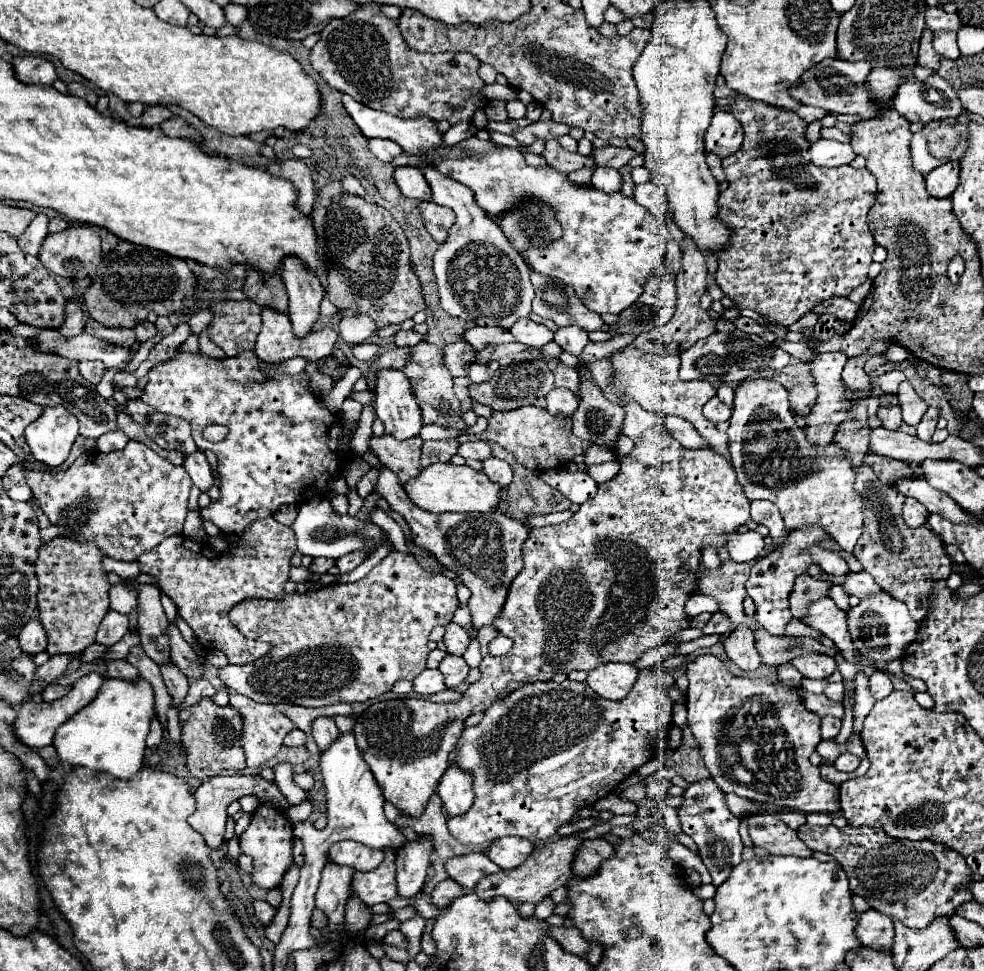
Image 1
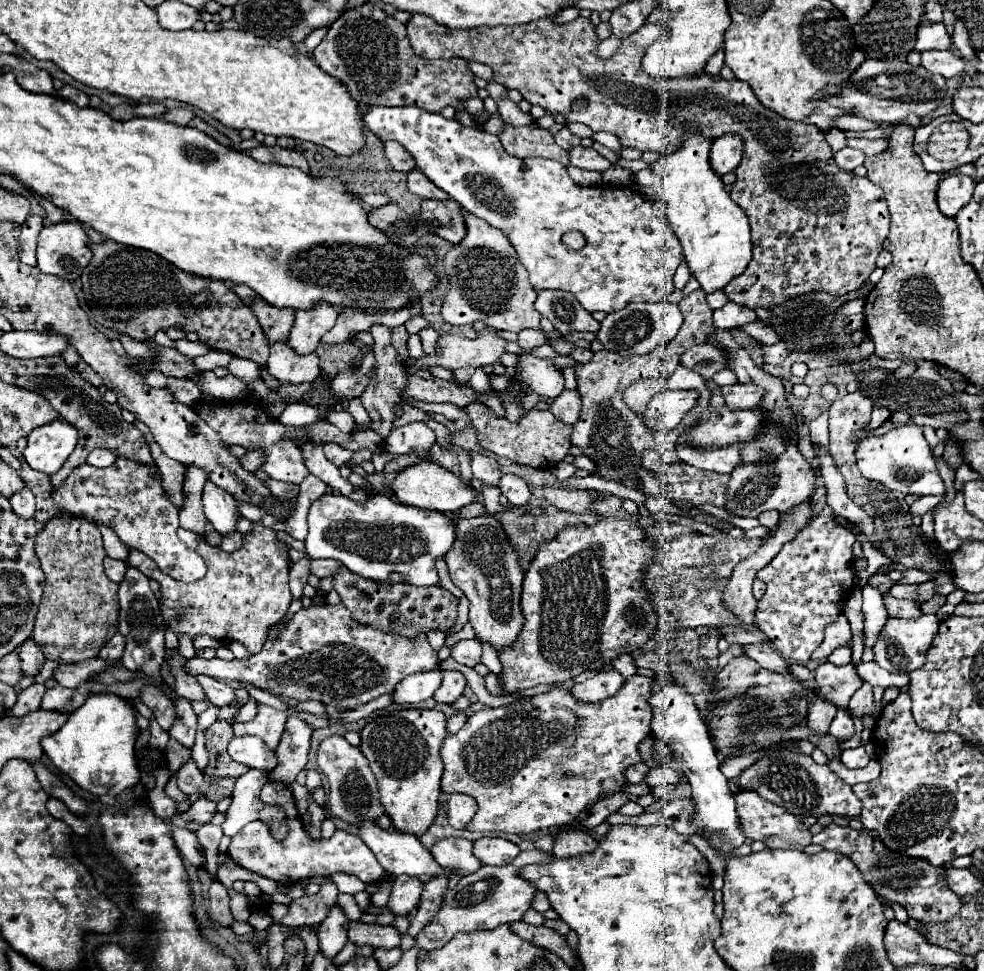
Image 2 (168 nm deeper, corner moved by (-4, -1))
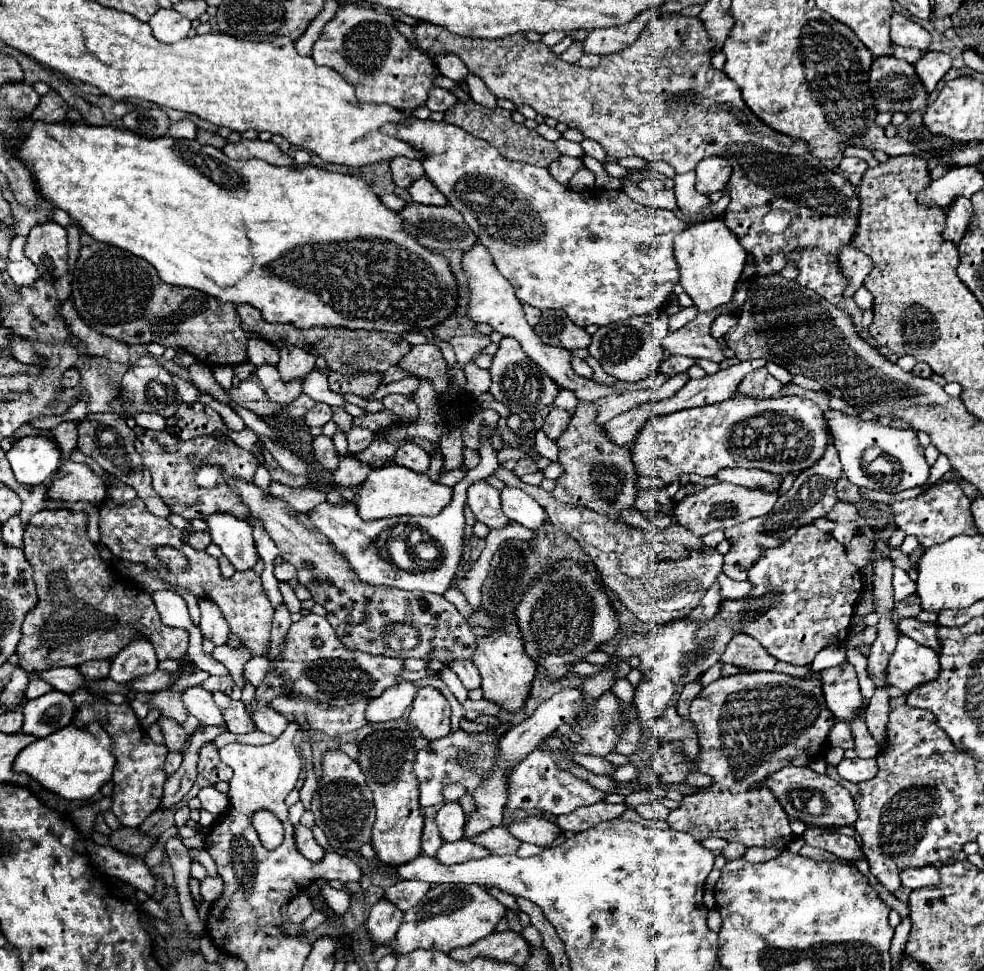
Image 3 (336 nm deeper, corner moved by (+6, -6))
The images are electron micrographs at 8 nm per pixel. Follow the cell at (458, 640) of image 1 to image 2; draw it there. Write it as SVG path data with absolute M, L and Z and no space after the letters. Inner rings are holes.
M461 640L451 648L451 658L459 664L475 668L481 662L481 644L477 640Z

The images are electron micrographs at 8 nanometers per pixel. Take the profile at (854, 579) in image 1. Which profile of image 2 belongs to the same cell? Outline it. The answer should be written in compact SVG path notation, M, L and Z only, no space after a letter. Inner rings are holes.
M885 594L883 600L885 600L885 606L887 606L889 616L893 616L893 618L915 620L915 618L919 618L919 616L923 614L921 608L917 606L917 602L911 602L911 600L897 600L897 598L893 598L891 594Z

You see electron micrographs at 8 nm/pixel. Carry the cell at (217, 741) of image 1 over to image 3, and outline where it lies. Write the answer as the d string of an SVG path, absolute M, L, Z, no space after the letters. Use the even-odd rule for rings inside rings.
M205 743L199 751L199 763L197 763L197 771L199 775L203 775L211 785L219 783L219 781L229 781L233 777L233 771L221 763L219 753L215 743Z

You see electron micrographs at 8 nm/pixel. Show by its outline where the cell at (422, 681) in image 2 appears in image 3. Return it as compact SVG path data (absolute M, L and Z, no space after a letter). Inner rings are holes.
M399 681L397 685L389 687L387 691L383 691L381 697L369 701L365 717L367 721L391 721L391 719L399 719L405 709L413 703L413 699L417 697L417 687L411 681Z

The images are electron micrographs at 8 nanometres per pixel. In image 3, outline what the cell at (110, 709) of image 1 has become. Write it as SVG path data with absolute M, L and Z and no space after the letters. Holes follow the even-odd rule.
M71 723L61 731L27 745L17 755L13 769L19 773L25 771L45 789L65 799L91 799L113 777L115 755L111 749L113 739L109 739L107 731L99 723L89 723L89 727L77 727Z

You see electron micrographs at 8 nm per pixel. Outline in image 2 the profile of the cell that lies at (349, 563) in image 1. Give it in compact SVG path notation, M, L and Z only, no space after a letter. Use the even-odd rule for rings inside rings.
M311 560L309 570L311 570L313 576L325 578L325 576L329 576L331 572L335 572L339 566L341 566L341 562L337 562L337 560Z

